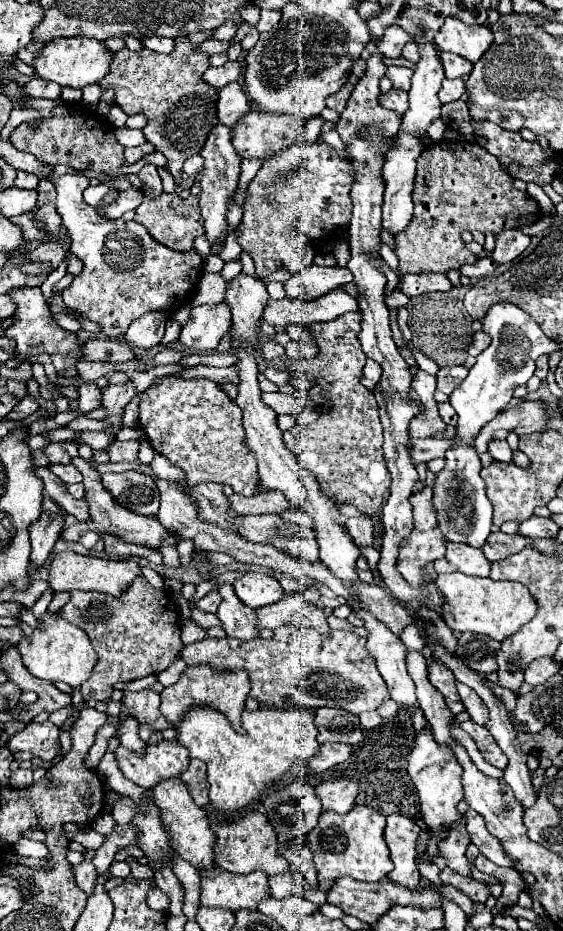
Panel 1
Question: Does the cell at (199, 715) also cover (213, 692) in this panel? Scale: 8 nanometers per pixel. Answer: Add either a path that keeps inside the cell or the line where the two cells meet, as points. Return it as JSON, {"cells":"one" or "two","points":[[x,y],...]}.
{"cells":"two","points":[[174,726],[177,726],[183,720],[185,713],[191,707],[195,705],[208,705],[224,713],[237,730]]}

